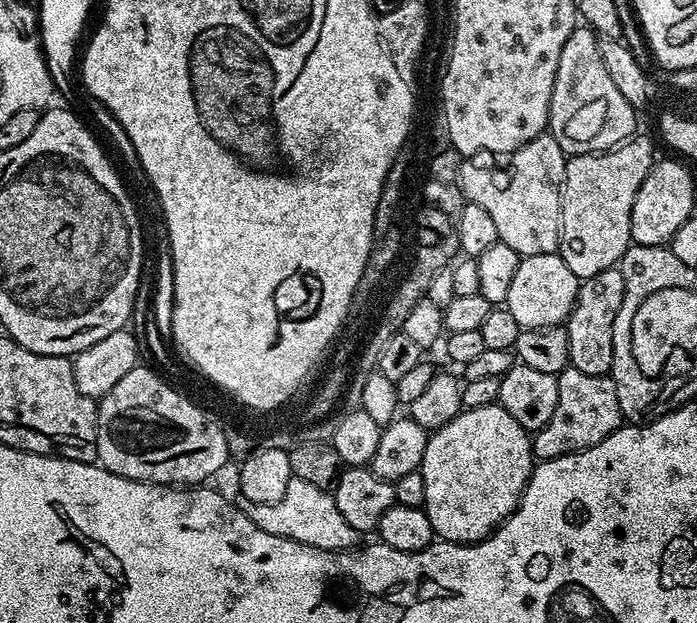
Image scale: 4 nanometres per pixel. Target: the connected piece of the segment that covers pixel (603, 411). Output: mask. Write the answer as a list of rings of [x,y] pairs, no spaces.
[[[571,366],[557,375],[558,406],[545,428],[533,435],[533,455],[540,460],[552,460],[568,453],[581,452],[602,442],[624,422],[612,378],[585,374]]]

